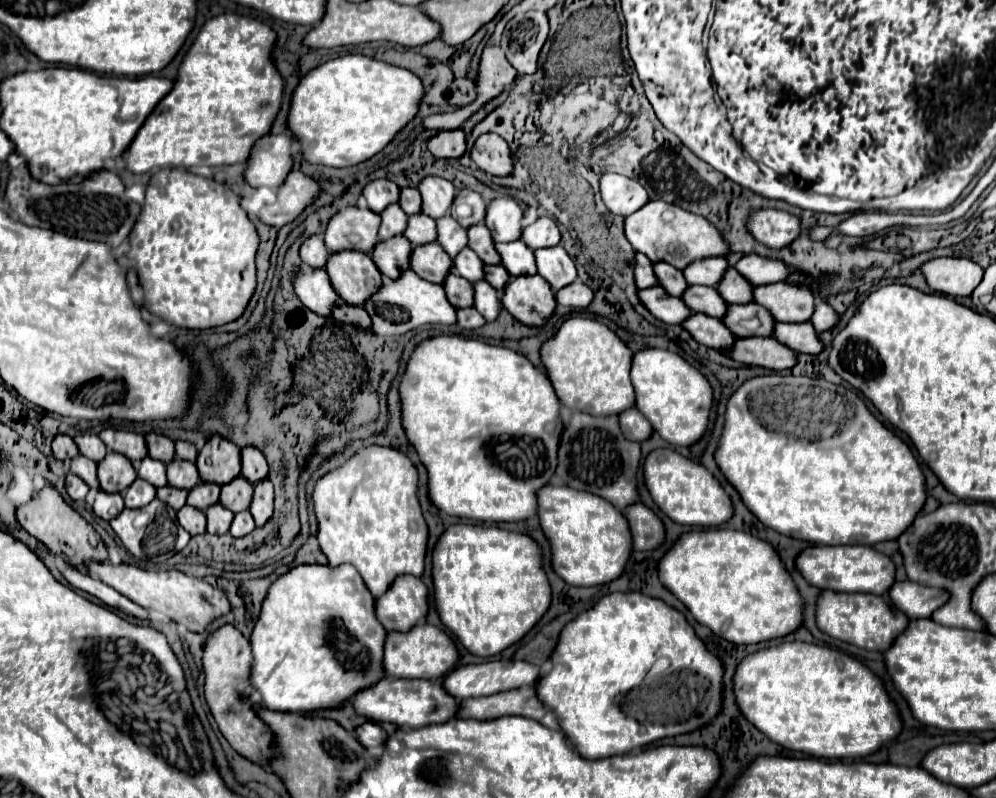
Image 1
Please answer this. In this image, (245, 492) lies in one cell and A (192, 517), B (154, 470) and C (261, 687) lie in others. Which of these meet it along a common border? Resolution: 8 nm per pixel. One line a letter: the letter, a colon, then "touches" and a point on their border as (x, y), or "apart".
A: apart
B: apart
C: apart

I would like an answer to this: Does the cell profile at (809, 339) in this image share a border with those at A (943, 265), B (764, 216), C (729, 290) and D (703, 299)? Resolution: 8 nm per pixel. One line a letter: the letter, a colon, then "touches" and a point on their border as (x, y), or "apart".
A: apart
B: apart
C: apart
D: apart

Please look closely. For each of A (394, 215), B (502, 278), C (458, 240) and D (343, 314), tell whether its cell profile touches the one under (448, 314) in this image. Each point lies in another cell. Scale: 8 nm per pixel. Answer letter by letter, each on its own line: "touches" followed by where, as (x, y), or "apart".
A: apart
B: apart
C: apart
D: touches (369, 317)

